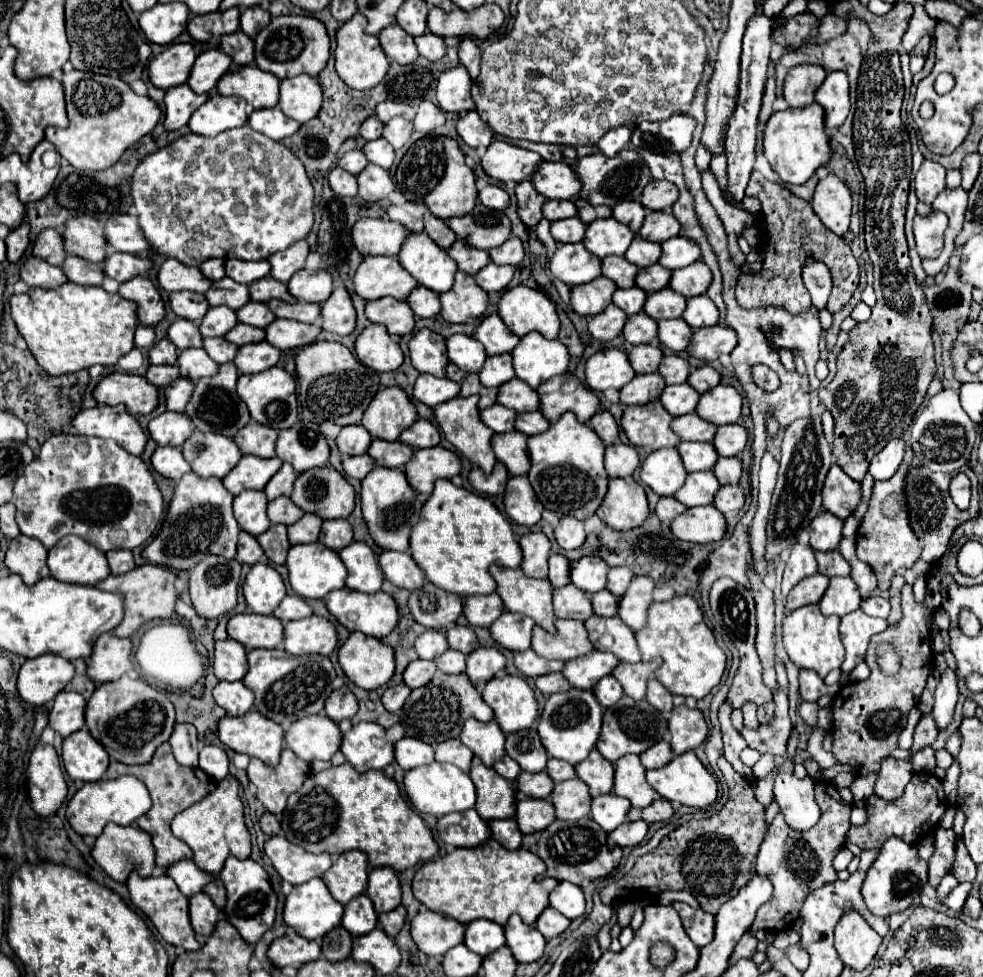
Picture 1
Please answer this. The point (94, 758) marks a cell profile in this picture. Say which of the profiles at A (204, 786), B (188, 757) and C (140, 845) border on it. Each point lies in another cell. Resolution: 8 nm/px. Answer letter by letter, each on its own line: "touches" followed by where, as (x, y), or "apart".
A: touches (106, 769)
B: apart
C: apart

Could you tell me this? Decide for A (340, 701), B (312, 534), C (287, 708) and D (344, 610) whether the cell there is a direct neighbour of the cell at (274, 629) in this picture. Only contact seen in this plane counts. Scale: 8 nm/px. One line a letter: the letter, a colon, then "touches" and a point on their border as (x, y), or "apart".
A: apart
B: apart
C: touches (265, 648)
D: apart

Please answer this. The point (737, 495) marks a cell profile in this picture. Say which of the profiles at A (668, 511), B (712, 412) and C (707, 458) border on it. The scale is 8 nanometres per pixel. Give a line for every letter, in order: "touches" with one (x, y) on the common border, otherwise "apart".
A: apart
B: apart
C: apart

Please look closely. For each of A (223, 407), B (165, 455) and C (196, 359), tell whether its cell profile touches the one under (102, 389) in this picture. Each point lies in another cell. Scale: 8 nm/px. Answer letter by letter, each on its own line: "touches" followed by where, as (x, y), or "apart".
A: apart
B: apart
C: apart

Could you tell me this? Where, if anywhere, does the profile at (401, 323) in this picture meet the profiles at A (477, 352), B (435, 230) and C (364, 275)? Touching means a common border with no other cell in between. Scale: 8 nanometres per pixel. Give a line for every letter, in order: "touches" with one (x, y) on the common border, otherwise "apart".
A: apart
B: apart
C: touches (386, 296)

